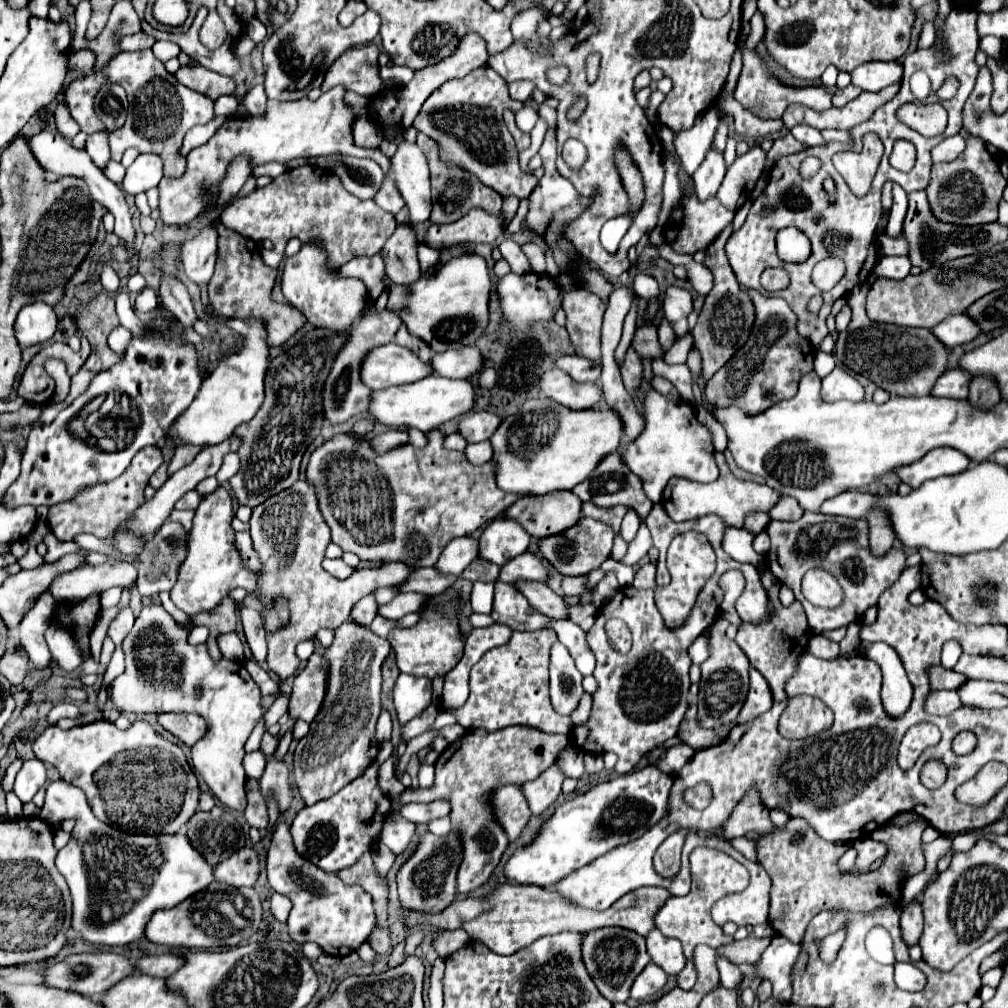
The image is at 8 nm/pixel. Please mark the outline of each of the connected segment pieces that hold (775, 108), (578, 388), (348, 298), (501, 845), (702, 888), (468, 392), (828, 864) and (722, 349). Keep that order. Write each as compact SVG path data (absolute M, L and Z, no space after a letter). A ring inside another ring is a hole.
M743 24L741 28L741 56L743 56L743 70L741 70L741 76L739 76L739 82L737 82L737 88L735 88L735 100L739 100L745 108L751 108L759 118L767 120L767 118L781 118L781 108L789 106L789 104L805 104L805 106L811 106L813 110L819 110L817 112L825 112L829 110L833 104L831 104L831 94L821 88L821 86L803 86L803 88L789 88L787 84L783 84L781 80L777 80L777 76L765 66L765 60L759 56L757 50L751 50L747 48L747 38L751 34L751 26L749 24Z
M553 368L543 374L541 390L547 398L575 410L595 408L603 398L603 392L595 382L579 384L559 368Z
M321 238L303 242L301 250L285 258L281 274L281 290L289 304L293 304L311 326L325 328L329 332L345 334L351 324L359 318L367 304L367 288L359 278L335 276L335 268L329 266L329 256Z
M511 726L495 732L487 732L483 728L469 730L457 744L447 746L435 762L433 788L405 788L403 794L395 798L395 812L399 812L399 808L409 802L449 800L451 824L459 834L463 846L463 862L457 872L457 888L461 892L473 892L489 880L505 848L509 846L507 834L497 822L493 810L493 792L505 784L521 786L529 780L535 780L554 763L560 749L565 748L567 744L567 735L547 734L527 726Z
M699 846L699 848L695 848L691 852L689 862L691 862L691 876L693 876L691 892L687 896L671 896L665 902L665 906L655 916L655 926L667 938L679 938L683 942L683 952L687 956L687 966L677 976L677 984L683 990L691 990L695 986L695 982L697 982L697 970L695 970L695 964L693 964L693 950L695 950L697 944L707 944L711 948L719 948L723 944L733 942L733 936L727 936L723 932L723 928L717 926L711 920L711 906L713 906L713 902L725 895L741 892L749 884L747 870L737 860L727 856L725 852Z
M431 374L413 384L401 384L401 386L385 388L383 392L373 392L369 412L373 420L385 426L397 426L397 428L413 426L421 432L431 432L439 428L441 424L471 412L475 406L475 400L477 400L477 386L473 382Z
M791 818L785 830L775 830L769 836L759 836L749 832L749 838L759 840L759 862L767 870L773 880L771 886L771 908L769 908L769 924L779 934L785 936L793 944L801 944L803 934L811 922L811 918L823 908L847 908L857 912L873 912L883 904L899 904L903 880L895 876L899 872L899 864L907 876L917 874L925 866L923 850L921 850L921 832L927 824L915 822L905 828L897 828L893 824L881 826L871 834L871 838L887 844L887 856L879 870L865 874L851 874L837 870L837 858L849 848L843 842L825 842L815 836L805 820Z
M727 226L721 234L719 240L715 240L715 244L711 244L711 250L715 250L715 254L711 254L705 262L705 266L713 272L715 276L715 286L713 290L707 294L705 304L699 312L697 324L691 330L695 348L701 352L703 358L703 380L709 382L711 376L723 368L733 354L747 342L749 332L755 324L755 304L751 300L751 296L747 296L745 290L741 290L739 282L735 280L735 274L731 272L731 266L727 264L727 256L723 252L723 246L727 242L727 238L731 236L731 226Z

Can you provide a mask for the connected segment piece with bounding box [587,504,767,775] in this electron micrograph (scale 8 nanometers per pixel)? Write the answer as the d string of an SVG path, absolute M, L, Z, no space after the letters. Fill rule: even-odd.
M655 504L651 514L647 516L647 526L653 536L653 546L659 550L657 568L661 568L661 572L657 572L657 586L669 584L669 572L665 568L665 552L667 552L671 540L677 534L683 534L687 530L697 530L707 536L707 540L711 542L711 546L715 548L715 554L717 554L717 572L703 586L703 590L697 598L697 604L695 604L691 616L687 618L687 624L679 632L667 632L663 618L661 618L659 610L655 608L653 590L639 590L635 586L625 586L625 588L619 588L615 598L599 610L597 622L591 628L591 634L587 634L587 642L597 656L597 666L595 666L593 676L599 682L599 690L593 694L591 718L587 722L589 740L593 740L599 746L599 750L617 754L615 772L621 775L632 772L645 753L653 750L659 742L673 738L679 728L679 722L683 720L683 714L687 710L687 692L689 692L689 684L691 684L689 682L691 658L689 658L687 650L697 640L697 636L701 636L705 632L705 628L711 626L719 616L719 606L723 602L723 594L717 584L719 576L733 568L737 568L745 574L745 580L747 580L745 592L735 603L742 620L759 622L765 616L765 606L767 606L767 598L765 598L765 590L759 580L757 566L741 564L723 550L721 542L723 542L725 530L727 530L727 524L723 522L723 518L719 518L715 514L707 514L707 516L701 516L699 520L675 524L663 512L663 506ZM609 618L621 619L629 626L633 644L627 654L619 654L611 646L609 636L603 628Z

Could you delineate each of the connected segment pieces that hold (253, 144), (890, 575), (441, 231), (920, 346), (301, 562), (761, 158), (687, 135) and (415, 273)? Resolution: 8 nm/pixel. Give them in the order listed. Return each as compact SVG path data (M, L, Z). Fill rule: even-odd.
M335 86L327 92L323 92L317 100L309 100L309 98L301 98L295 102L283 102L283 104L271 104L267 102L267 110L263 118L257 116L233 116L229 122L225 122L203 146L193 148L187 154L187 172L179 178L179 180L167 180L163 178L159 182L159 210L161 210L161 220L165 224L189 224L195 220L195 216L199 216L199 212L203 212L203 204L207 204L207 200L211 200L211 192L215 192L215 184L219 184L219 176L223 176L223 172L227 170L229 160L233 160L239 154L247 154L251 158L251 164L263 164L263 162L287 162L293 158L317 158L321 154L349 154L355 158L369 158L381 164L383 168L383 158L387 158L385 154L381 154L379 150L367 150L367 148L359 148L353 142L353 122L355 122L355 108L345 102L345 88L343 86Z
M805 512L795 522L771 520L765 528L771 536L771 552L767 554L769 570L777 580L787 584L795 598L803 604L805 614L815 628L815 634L847 626L863 616L869 606L875 606L879 596L893 584L893 578L901 574L901 550L891 548L885 556L873 556L869 550L869 524L867 520L853 520L845 516L827 516L817 512ZM809 568L827 568L835 574L845 590L845 600L839 608L827 610L809 604L801 592L801 578Z
M505 198L499 214L489 214L483 208L471 208L461 220L453 224L431 224L423 242L437 250L461 242L493 244L501 234L507 232L507 226L515 216L517 206L519 206L519 198Z
M863 282L847 294L847 304L853 310L851 322L845 332L839 334L835 356L855 374L869 378L879 388L897 396L927 396L931 394L937 378L947 370L949 350L941 344L927 328L903 328L893 324L877 324L865 314L865 296L869 284ZM873 328L881 330L883 336L877 338Z
M295 482L291 488L255 506L249 526L255 550L263 560L263 578L259 580L259 586L255 590L257 598L263 604L271 604L273 598L287 596L291 606L289 626L279 630L277 634L267 634L269 656L266 661L269 670L279 676L280 687L299 668L295 646L301 640L313 638L321 628L337 628L349 618L353 606L363 596L383 584L399 584L399 580L407 580L407 576L417 570L405 562L389 562L379 568L359 568L345 580L337 580L335 576L325 572L321 560L331 538L323 516L319 516L315 494L311 492L311 486L307 482Z
M753 146L745 156L733 162L717 192L717 200L727 210L735 212L749 200L749 194L763 172L763 162L765 162L765 152L759 146Z
M709 108L707 112L703 112L703 116L699 116L693 128L685 132L675 132L673 146L685 174L691 176L699 168L699 162L703 162L705 152L713 142L715 130L717 130L717 114L713 108Z
M411 222L397 226L393 236L383 246L385 272L393 284L413 284L421 276L417 262L417 232Z

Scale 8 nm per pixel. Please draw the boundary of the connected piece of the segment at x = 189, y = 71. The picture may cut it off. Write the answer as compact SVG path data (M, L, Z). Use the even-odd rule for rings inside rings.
M183 66L177 70L175 78L185 84L187 88L201 92L205 96L209 96L211 100L217 100L223 94L233 94L235 92L235 80L233 78L225 78L219 76L203 66Z

